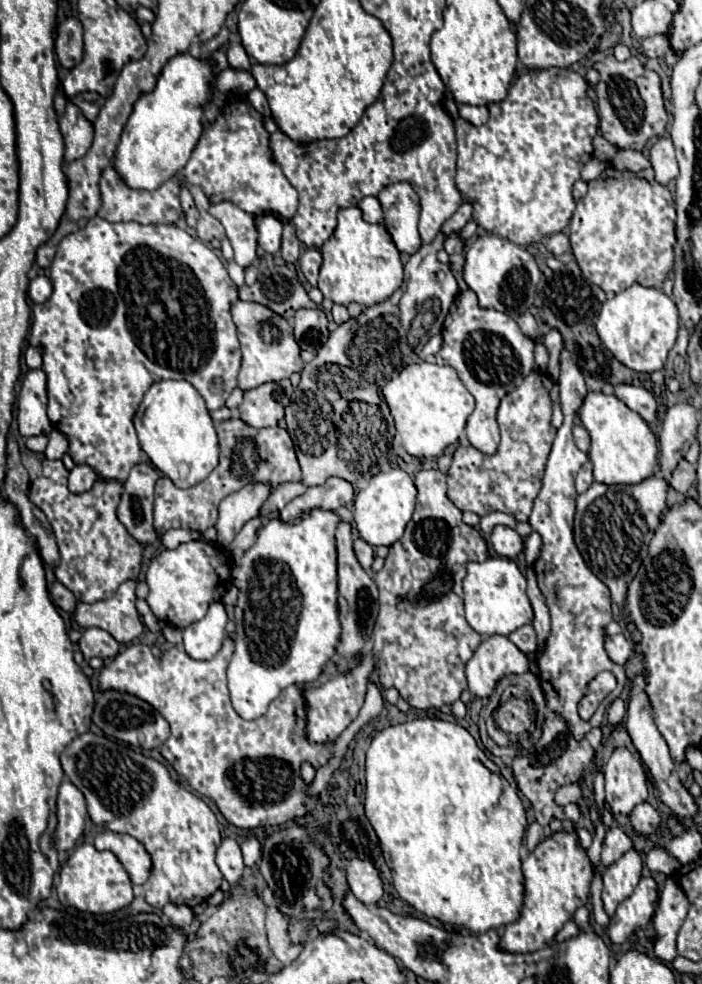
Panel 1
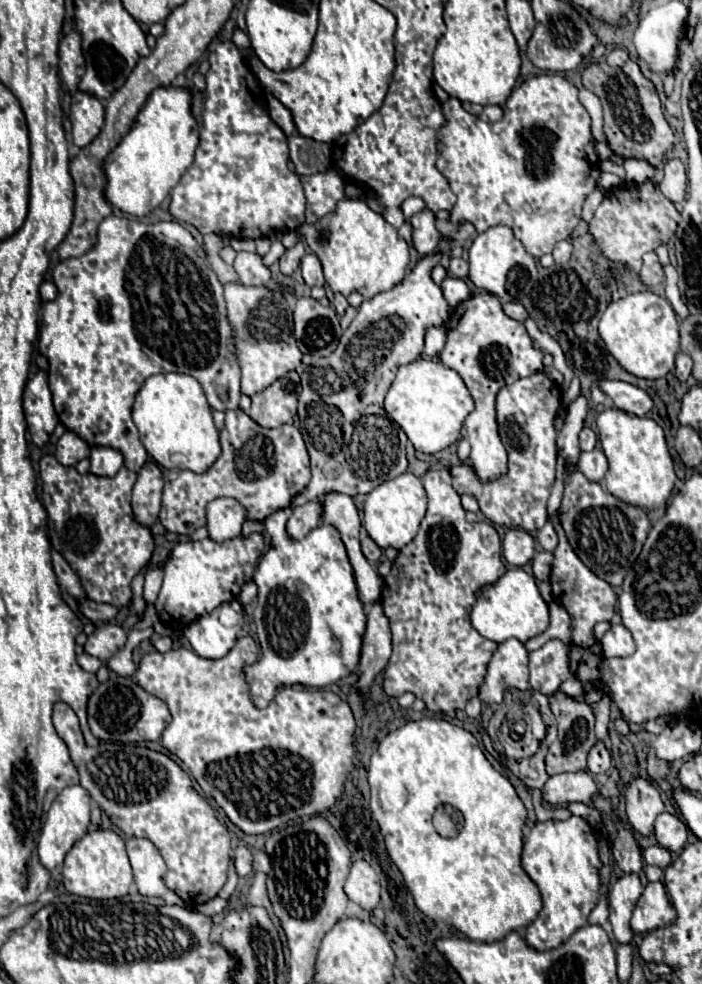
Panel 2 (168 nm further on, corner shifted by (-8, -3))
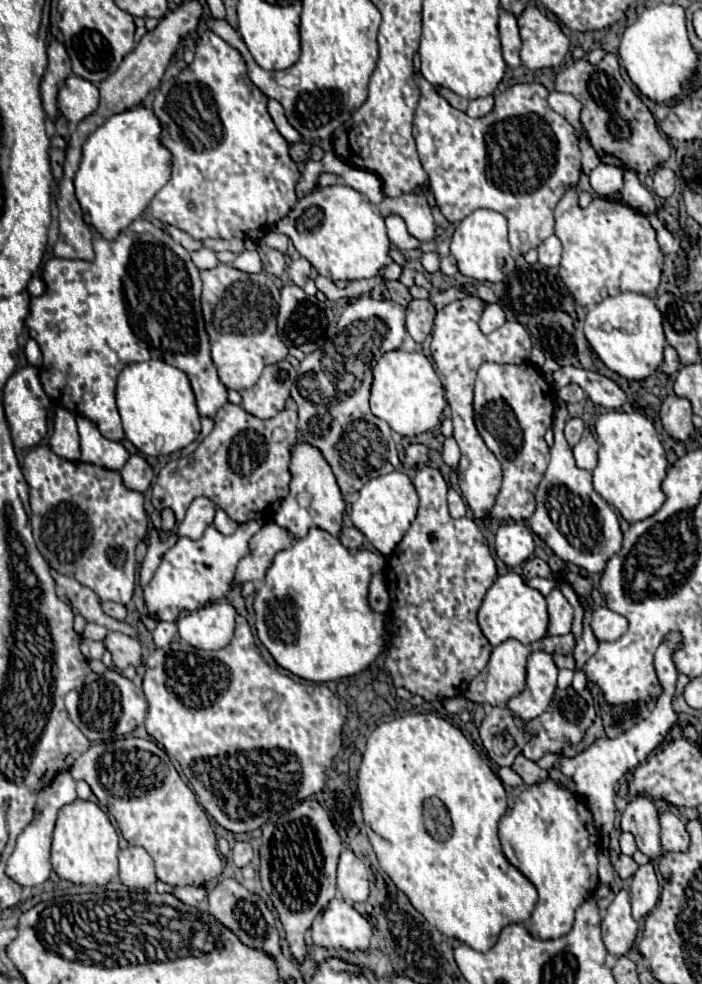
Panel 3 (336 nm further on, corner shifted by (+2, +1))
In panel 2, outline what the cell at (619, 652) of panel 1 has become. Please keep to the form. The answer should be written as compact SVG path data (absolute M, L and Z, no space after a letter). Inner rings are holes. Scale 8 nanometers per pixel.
M612 624L612 628L604 634L600 644L602 644L602 652L606 658L614 658L614 656L626 658L636 652L632 634L622 624Z

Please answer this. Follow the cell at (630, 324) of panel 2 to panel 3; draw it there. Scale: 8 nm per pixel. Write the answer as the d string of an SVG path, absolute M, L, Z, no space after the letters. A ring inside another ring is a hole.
M622 292L598 302L586 316L584 334L592 350L612 372L628 380L644 380L656 372L662 362L666 338L662 332L662 316L656 304L636 292Z

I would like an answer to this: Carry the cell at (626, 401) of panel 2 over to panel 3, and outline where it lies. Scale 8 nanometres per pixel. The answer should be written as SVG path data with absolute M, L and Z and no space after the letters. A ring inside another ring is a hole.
M564 366L556 370L552 376L548 376L548 380L554 388L562 388L570 382L576 382L594 404L600 404L604 408L620 408L626 402L626 394L616 382L592 370Z

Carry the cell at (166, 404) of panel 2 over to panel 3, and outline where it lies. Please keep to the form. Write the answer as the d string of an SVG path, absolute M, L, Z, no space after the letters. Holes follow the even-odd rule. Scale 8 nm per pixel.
M146 360L124 366L116 384L116 406L124 434L146 456L180 452L200 432L200 416L186 374L164 360Z

